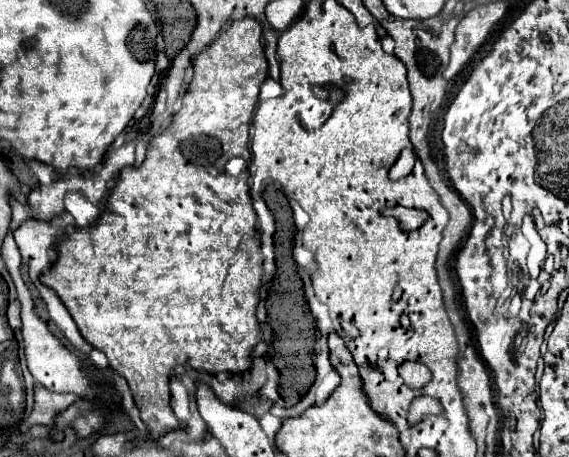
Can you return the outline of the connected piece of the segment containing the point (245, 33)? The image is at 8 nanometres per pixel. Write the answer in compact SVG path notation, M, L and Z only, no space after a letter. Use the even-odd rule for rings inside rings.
M251 17L233 21L233 25L229 25L225 31L221 31L221 35L205 51L195 55L193 67L195 67L195 73L193 73L189 91L183 97L181 109L175 113L169 129L151 139L151 143L147 147L147 159L143 161L143 165L141 167L127 167L125 171L121 171L119 183L111 191L111 195L107 199L107 209L103 211L101 219L87 229L79 229L73 235L65 235L59 241L59 259L55 261L55 265L51 267L49 273L41 275L41 283L47 285L49 289L53 289L57 293L57 297L63 301L63 305L71 313L73 321L77 323L83 339L87 343L91 343L95 349L99 349L101 353L105 353L109 367L127 379L131 393L133 393L133 399L135 399L135 405L139 407L139 417L147 425L153 441L157 441L159 437L163 437L165 433L169 433L173 429L181 429L181 423L175 417L171 403L169 403L171 401L169 381L173 379L177 367L189 365L191 369L207 371L211 375L217 375L221 371L241 375L251 367L253 347L263 341L261 323L255 315L257 303L259 303L259 289L263 285L263 253L261 253L261 235L257 231L257 213L253 209L253 197L249 193L249 183L239 181L237 177L231 177L225 171L225 163L233 157L251 159L249 123L251 123L253 111L259 103L259 87L267 79L267 71L269 71L267 59L265 59L265 47L263 47L263 39L261 39L261 25ZM81 233L89 235L89 243L75 247L75 243L77 243L75 239L79 239Z

